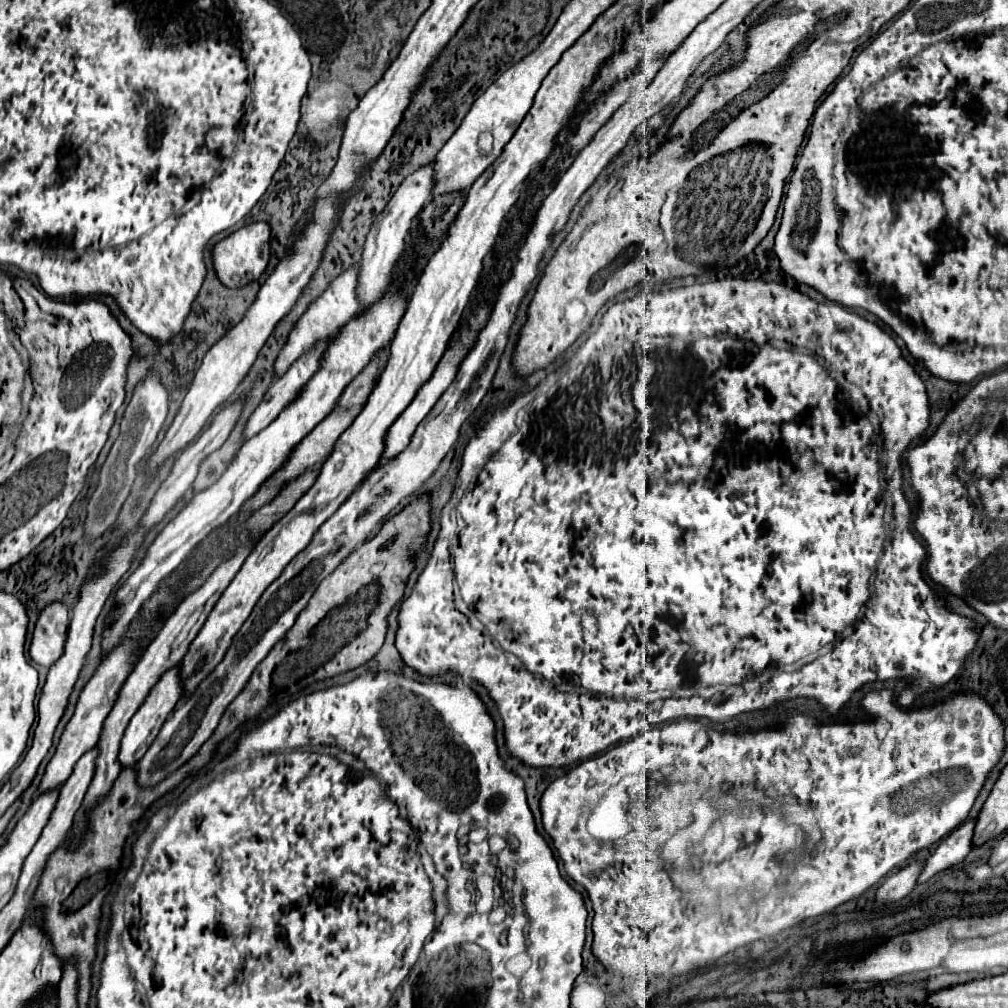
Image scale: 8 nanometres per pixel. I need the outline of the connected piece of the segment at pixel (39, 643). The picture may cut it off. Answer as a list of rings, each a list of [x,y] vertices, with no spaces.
[[[50,604],[44,608],[36,622],[30,644],[30,658],[36,664],[50,668],[64,654],[68,624],[70,618],[64,604]]]

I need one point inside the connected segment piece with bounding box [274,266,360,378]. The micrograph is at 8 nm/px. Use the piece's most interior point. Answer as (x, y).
(337, 305)

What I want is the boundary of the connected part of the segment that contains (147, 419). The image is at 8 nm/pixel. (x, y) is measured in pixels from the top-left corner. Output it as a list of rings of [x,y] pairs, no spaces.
[[[148,368],[146,378],[140,380],[134,388],[132,400],[126,406],[126,412],[120,420],[120,434],[114,440],[114,444],[108,452],[108,458],[100,470],[100,482],[88,500],[84,536],[82,536],[86,542],[94,542],[96,538],[104,536],[116,524],[120,508],[122,508],[124,500],[128,498],[130,488],[136,480],[136,468],[152,450],[152,444],[156,442],[156,436],[158,436],[158,432],[166,420],[166,414],[168,414],[168,390],[160,382],[158,370]]]

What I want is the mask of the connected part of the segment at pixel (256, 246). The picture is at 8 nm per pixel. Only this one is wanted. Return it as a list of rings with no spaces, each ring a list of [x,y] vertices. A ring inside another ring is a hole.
[[[254,222],[248,224],[222,242],[216,244],[214,248],[214,268],[218,278],[222,280],[224,286],[228,288],[242,288],[252,282],[256,282],[268,268],[272,250],[270,250],[270,224],[266,222]]]

